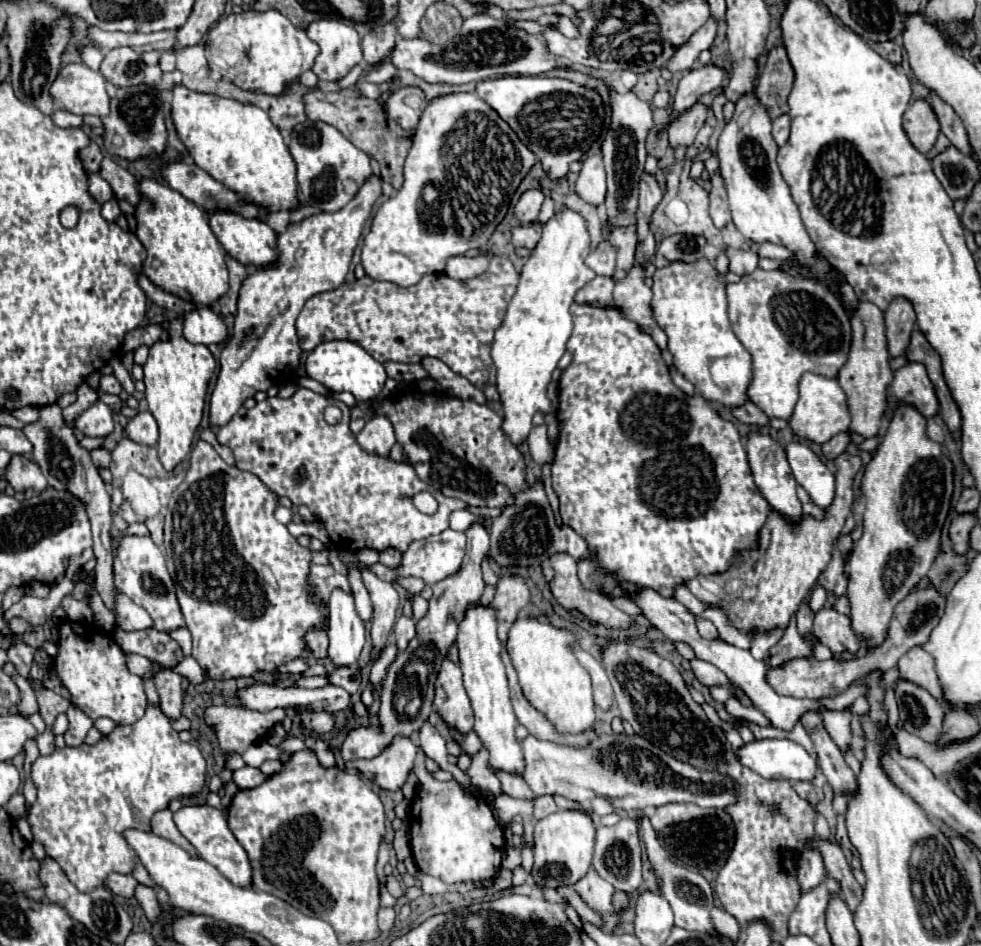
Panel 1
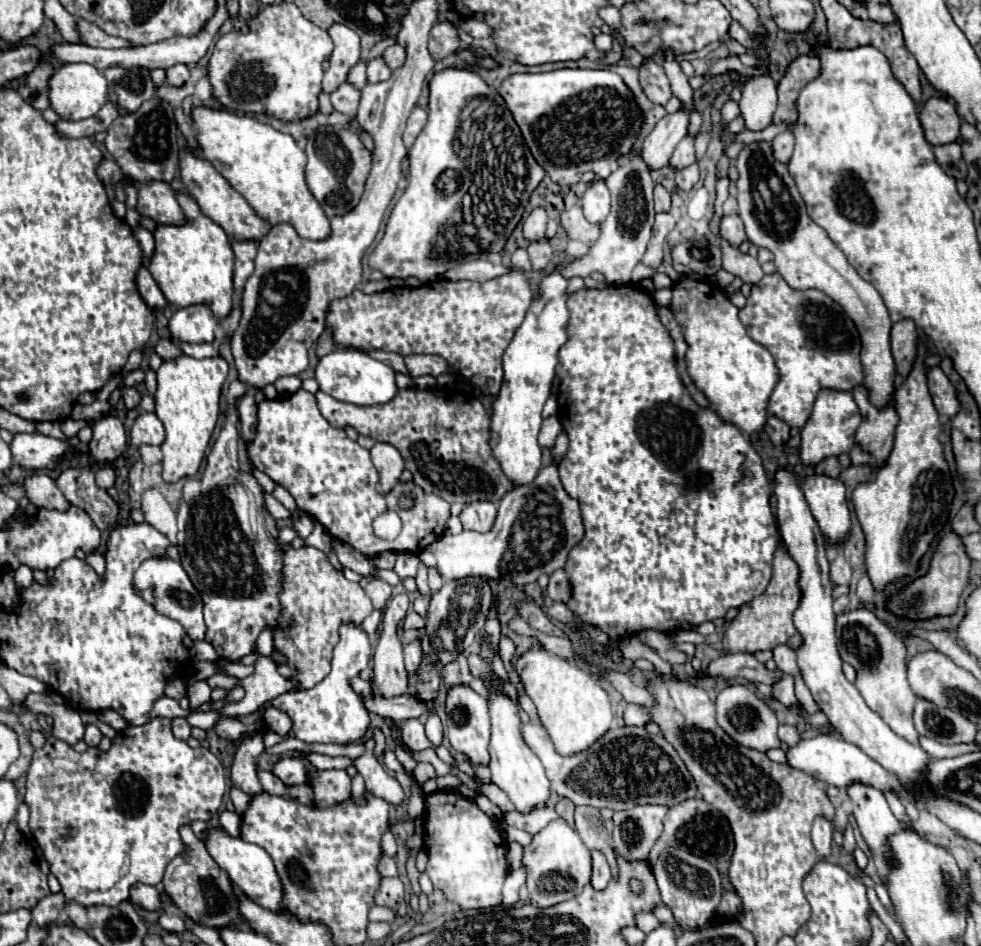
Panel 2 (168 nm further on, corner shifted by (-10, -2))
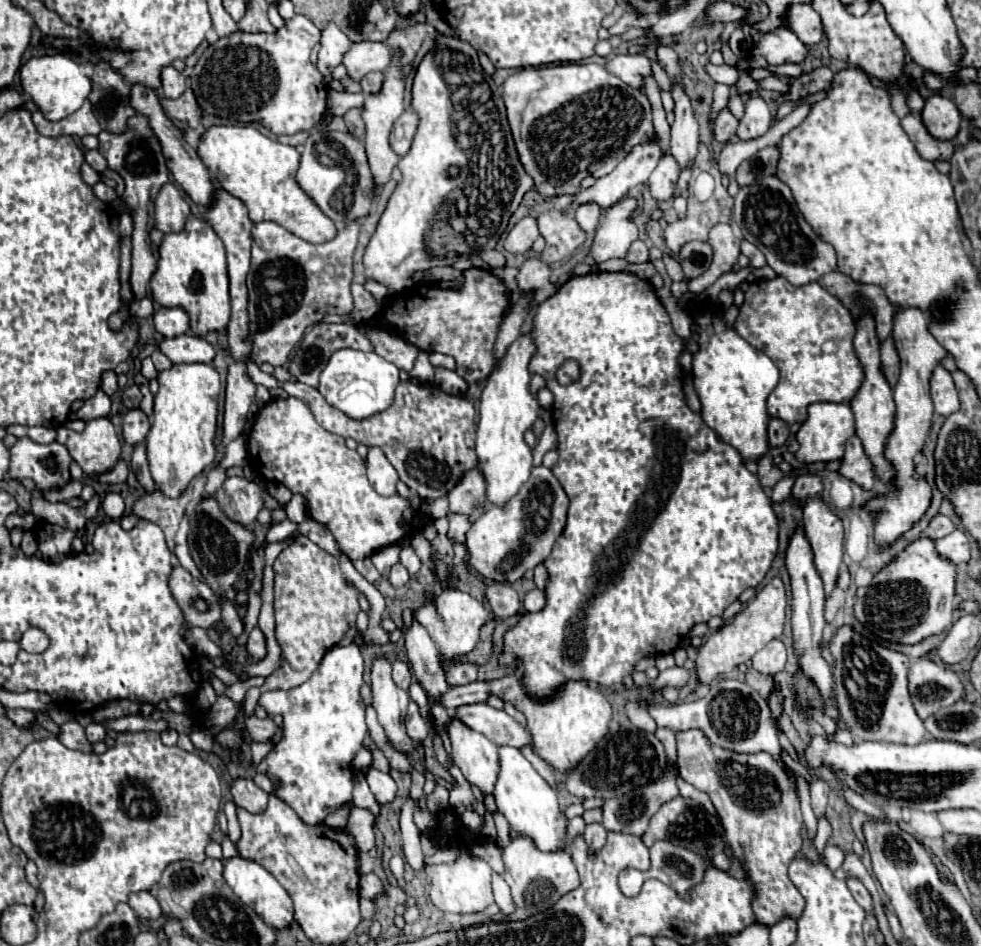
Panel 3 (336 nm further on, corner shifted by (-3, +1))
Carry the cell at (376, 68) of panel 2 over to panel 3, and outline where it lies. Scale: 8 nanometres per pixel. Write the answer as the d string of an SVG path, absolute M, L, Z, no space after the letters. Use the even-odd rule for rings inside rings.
M369 73L369 75L363 77L363 81L361 81L361 87L363 87L363 93L365 93L365 95L379 93L381 85L383 85L383 73Z

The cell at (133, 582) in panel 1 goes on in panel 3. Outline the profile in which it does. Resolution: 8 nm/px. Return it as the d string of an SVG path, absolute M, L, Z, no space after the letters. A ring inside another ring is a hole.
M175 567L169 587L183 611L187 627L211 629L219 625L221 607L215 591L209 585L193 579L187 569Z

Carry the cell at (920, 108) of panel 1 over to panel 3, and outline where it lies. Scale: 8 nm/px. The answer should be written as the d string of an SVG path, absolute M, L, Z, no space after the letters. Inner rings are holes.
M933 95L927 99L921 117L927 131L937 139L955 139L963 121L957 105L941 95Z

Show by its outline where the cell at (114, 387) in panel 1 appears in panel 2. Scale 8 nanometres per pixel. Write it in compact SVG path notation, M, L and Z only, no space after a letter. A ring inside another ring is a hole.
M122 386L122 400L126 404L126 408L138 408L138 402L140 402L140 394L136 388L128 388L128 386Z

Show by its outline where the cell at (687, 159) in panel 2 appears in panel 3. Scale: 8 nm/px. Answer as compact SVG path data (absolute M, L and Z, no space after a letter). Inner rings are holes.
M665 155L647 181L651 197L657 201L669 201L673 197L677 177L679 177L677 161L671 155Z

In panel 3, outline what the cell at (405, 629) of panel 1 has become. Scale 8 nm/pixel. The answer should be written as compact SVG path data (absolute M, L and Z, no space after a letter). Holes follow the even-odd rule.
M395 661L393 663L393 681L407 691L409 683L411 683L411 671L409 671L409 665L405 661Z

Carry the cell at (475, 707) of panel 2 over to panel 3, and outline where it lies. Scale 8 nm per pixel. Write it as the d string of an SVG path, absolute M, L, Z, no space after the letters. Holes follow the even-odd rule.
M451 719L449 739L453 749L453 763L461 769L471 785L475 785L481 793L491 795L495 777L499 775L497 745L481 733L463 725L459 719Z

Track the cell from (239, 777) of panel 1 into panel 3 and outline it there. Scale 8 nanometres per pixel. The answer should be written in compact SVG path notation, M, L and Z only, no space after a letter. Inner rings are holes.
M351 643L347 647L333 647L331 651L327 651L317 671L303 685L287 691L281 689L265 691L259 697L259 705L265 707L267 713L283 717L283 739L259 763L257 771L269 775L273 781L279 783L273 795L283 799L289 807L293 807L293 811L307 825L319 825L325 821L329 813L335 813L345 805L351 805L351 793L353 793L351 763L357 751L363 747L363 739L367 735L365 703L359 695L361 685L363 685L363 657L359 645Z

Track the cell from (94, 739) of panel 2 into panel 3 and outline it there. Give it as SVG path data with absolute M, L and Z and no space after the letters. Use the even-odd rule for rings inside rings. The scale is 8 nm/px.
M91 723L91 725L87 725L85 731L87 731L87 739L91 743L97 743L97 741L105 739L105 727L101 723Z

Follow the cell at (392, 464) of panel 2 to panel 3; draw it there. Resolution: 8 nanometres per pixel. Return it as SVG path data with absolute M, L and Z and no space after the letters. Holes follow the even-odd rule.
M371 447L369 455L367 455L367 477L373 485L373 489L383 495L383 497L391 497L397 493L397 481L399 475L395 471L395 467L387 461L387 457L383 455L383 451L379 447Z

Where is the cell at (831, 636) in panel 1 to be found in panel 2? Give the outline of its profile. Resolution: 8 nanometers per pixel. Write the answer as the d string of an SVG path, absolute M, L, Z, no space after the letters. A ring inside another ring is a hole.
M856 608L836 616L836 636L838 650L844 662L850 662L858 670L856 688L866 700L868 708L872 708L886 724L902 738L912 744L918 744L918 732L912 724L912 708L916 696L910 690L906 678L906 646L904 642L870 610Z

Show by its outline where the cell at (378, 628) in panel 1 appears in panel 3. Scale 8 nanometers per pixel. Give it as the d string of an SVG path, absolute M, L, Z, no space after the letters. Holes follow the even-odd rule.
M387 659L375 661L371 673L371 689L373 689L373 707L377 711L379 723L385 729L391 747L403 755L411 755L415 747L413 741L407 737L403 723L409 693L393 683L391 663Z

